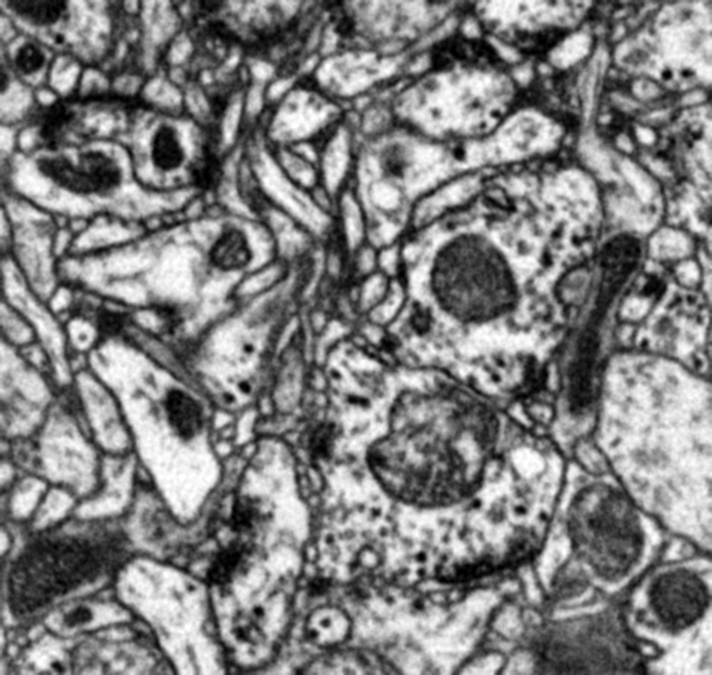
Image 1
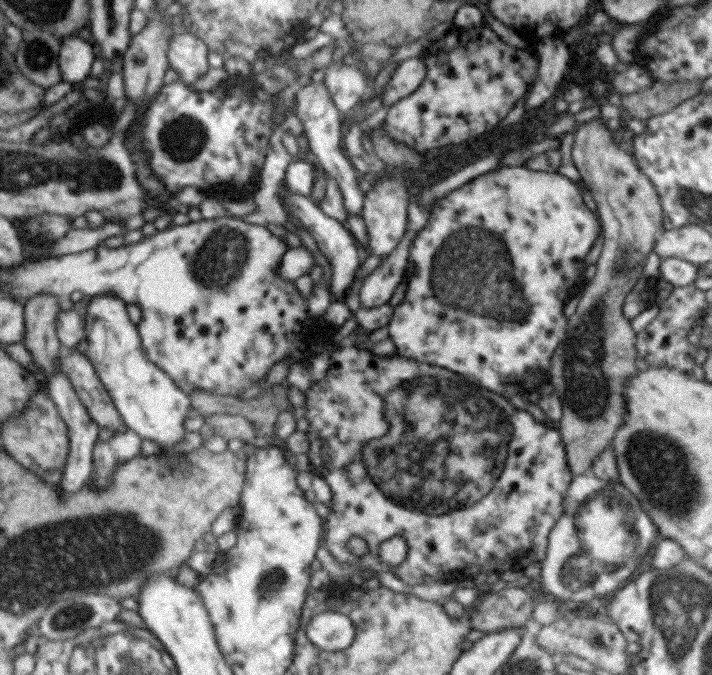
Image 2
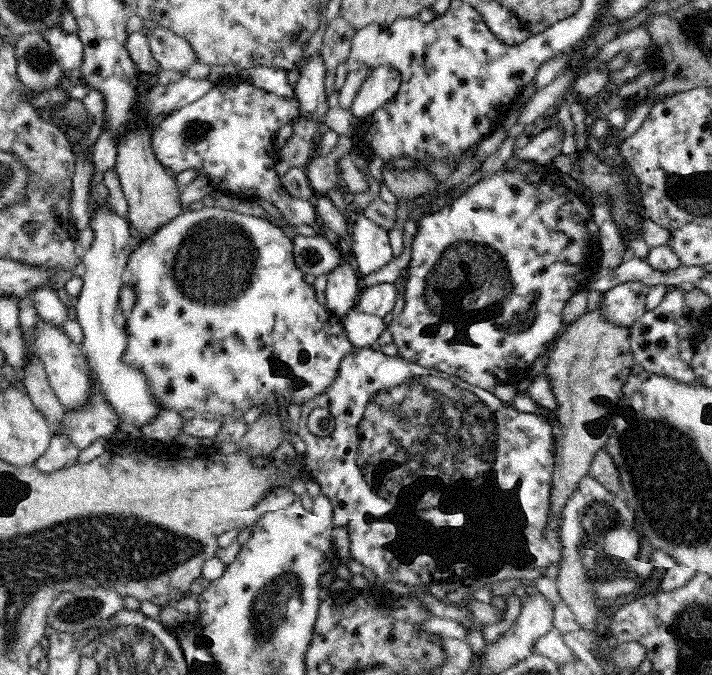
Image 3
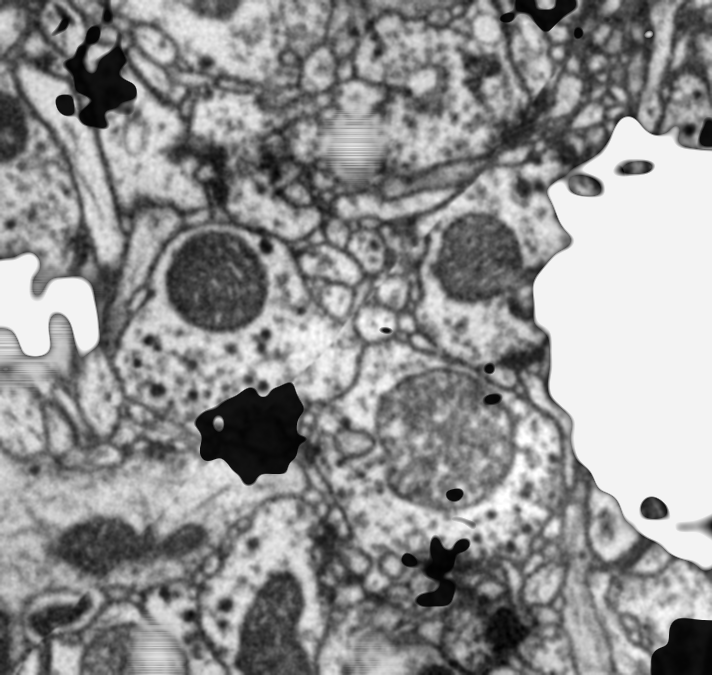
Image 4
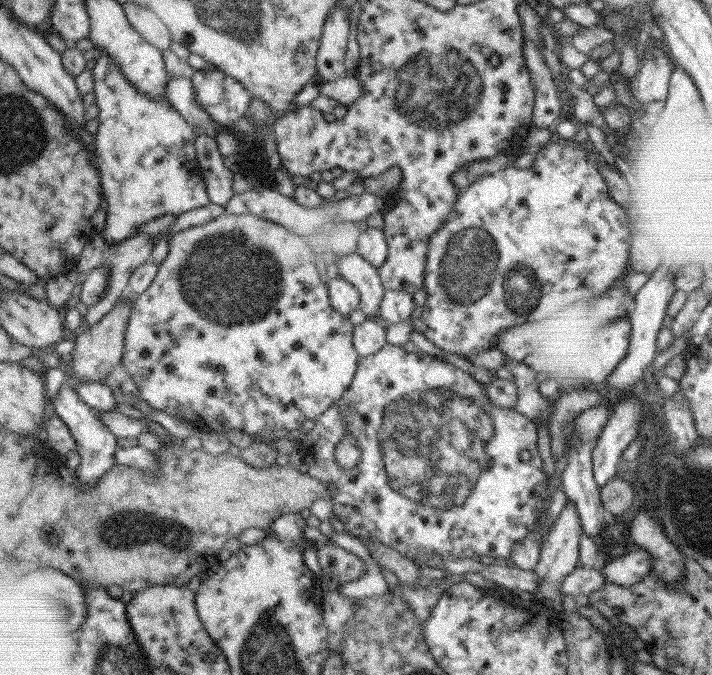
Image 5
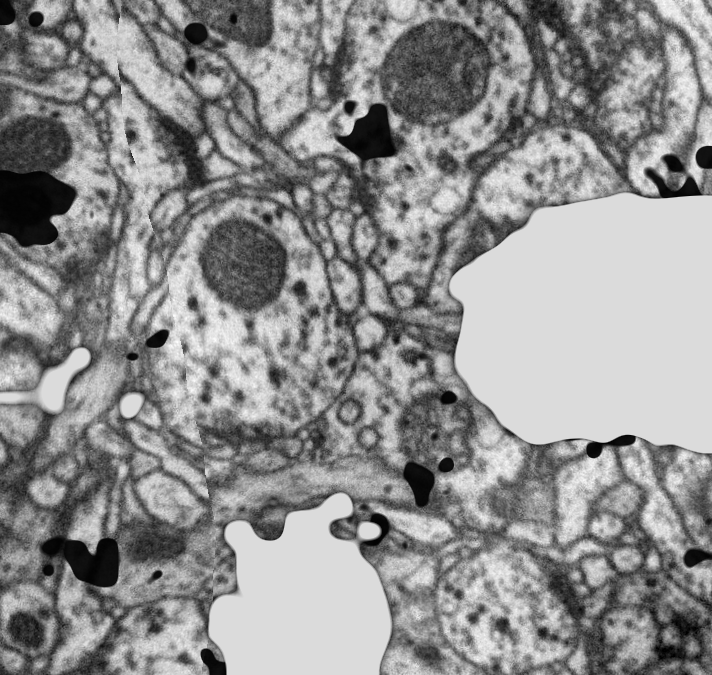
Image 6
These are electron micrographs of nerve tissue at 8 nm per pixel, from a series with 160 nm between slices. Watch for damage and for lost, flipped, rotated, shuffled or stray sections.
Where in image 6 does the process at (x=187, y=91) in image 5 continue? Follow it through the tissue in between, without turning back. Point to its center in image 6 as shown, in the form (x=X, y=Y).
(x=227, y=145)

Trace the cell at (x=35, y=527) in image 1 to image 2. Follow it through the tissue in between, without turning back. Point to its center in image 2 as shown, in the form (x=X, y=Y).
(x=84, y=432)

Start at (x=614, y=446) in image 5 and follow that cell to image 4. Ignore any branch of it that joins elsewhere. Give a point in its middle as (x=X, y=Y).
(x=616, y=524)

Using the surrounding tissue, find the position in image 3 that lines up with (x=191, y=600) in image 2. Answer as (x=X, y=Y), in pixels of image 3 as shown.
(x=199, y=600)

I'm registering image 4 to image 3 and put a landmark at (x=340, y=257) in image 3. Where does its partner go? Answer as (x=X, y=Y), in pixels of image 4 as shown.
(x=339, y=259)

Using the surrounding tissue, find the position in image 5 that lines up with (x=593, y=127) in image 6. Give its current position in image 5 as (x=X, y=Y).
(x=597, y=148)

